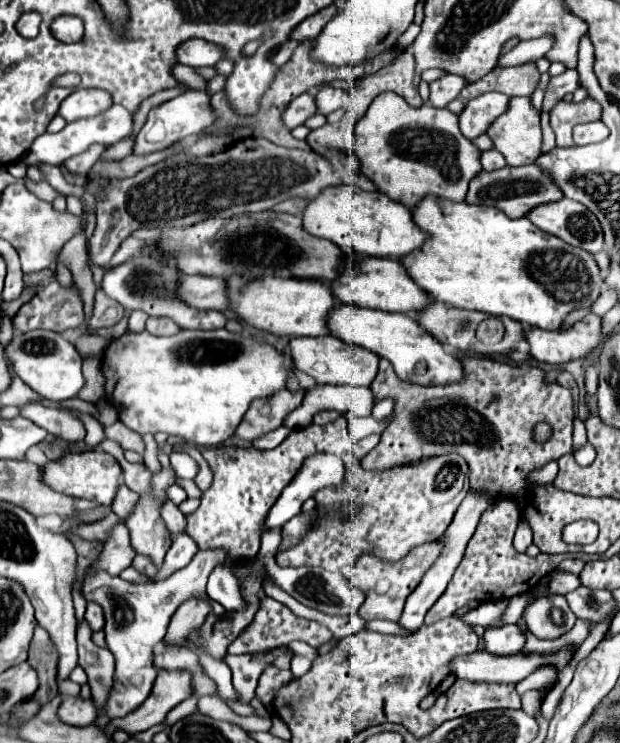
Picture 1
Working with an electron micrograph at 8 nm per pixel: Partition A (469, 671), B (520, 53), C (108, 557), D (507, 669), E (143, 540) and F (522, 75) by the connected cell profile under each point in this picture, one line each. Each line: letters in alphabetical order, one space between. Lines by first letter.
A D
B
C
E
F

